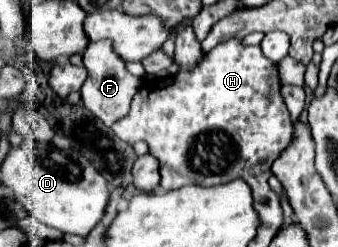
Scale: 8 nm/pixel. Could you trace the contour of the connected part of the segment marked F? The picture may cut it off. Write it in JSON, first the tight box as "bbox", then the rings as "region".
{"bbox":[80,39,142,127],"region":[[[100,39],[100,41],[92,41],[84,55],[82,55],[84,67],[88,69],[88,77],[80,89],[82,93],[82,103],[86,105],[86,109],[90,109],[102,123],[106,123],[106,127],[110,127],[118,117],[126,115],[126,111],[130,109],[130,99],[136,95],[138,87],[142,85],[142,79],[132,75],[126,69],[126,63],[118,57],[118,53],[112,47],[112,41],[108,39]]]}

